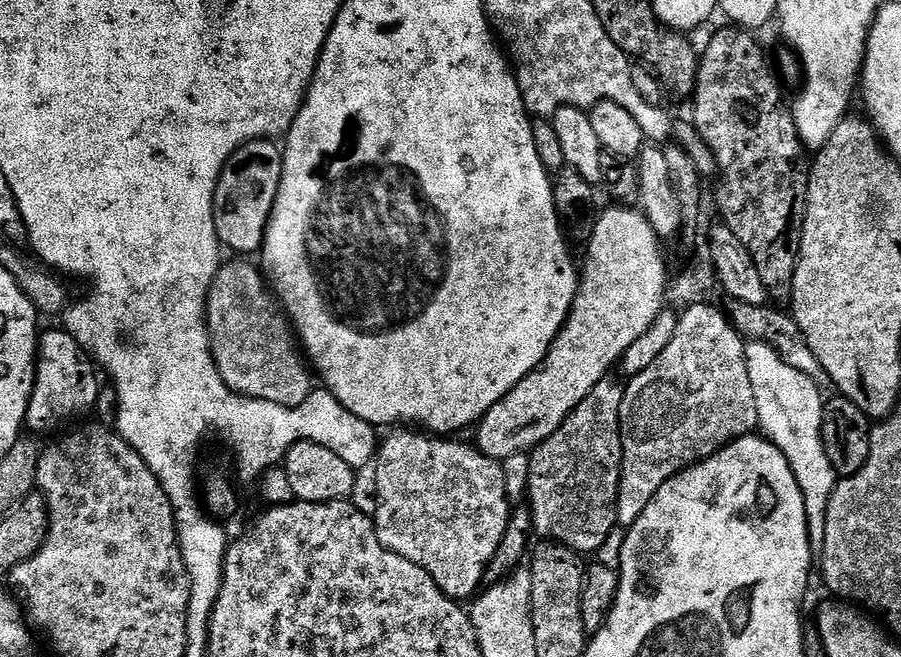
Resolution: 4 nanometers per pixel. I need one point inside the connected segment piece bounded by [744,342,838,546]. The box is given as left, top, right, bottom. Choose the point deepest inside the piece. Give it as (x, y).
(790, 410)

